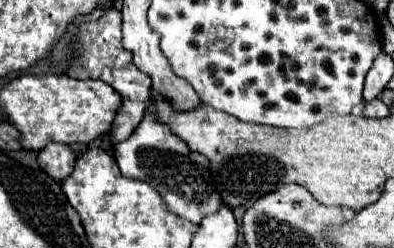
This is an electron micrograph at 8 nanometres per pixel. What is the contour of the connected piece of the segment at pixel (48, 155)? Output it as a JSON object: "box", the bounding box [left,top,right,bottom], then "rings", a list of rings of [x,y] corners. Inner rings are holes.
{"box":[38,144,76,180],"rings":[[[48,144],[38,152],[38,164],[54,180],[64,180],[76,162],[76,152],[68,144]]]}

